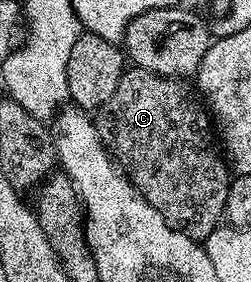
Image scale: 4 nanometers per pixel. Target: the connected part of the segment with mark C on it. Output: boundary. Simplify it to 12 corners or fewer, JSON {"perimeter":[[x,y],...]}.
{"perimeter":[[124,69],[95,127],[202,243],[233,174],[186,81]]}

